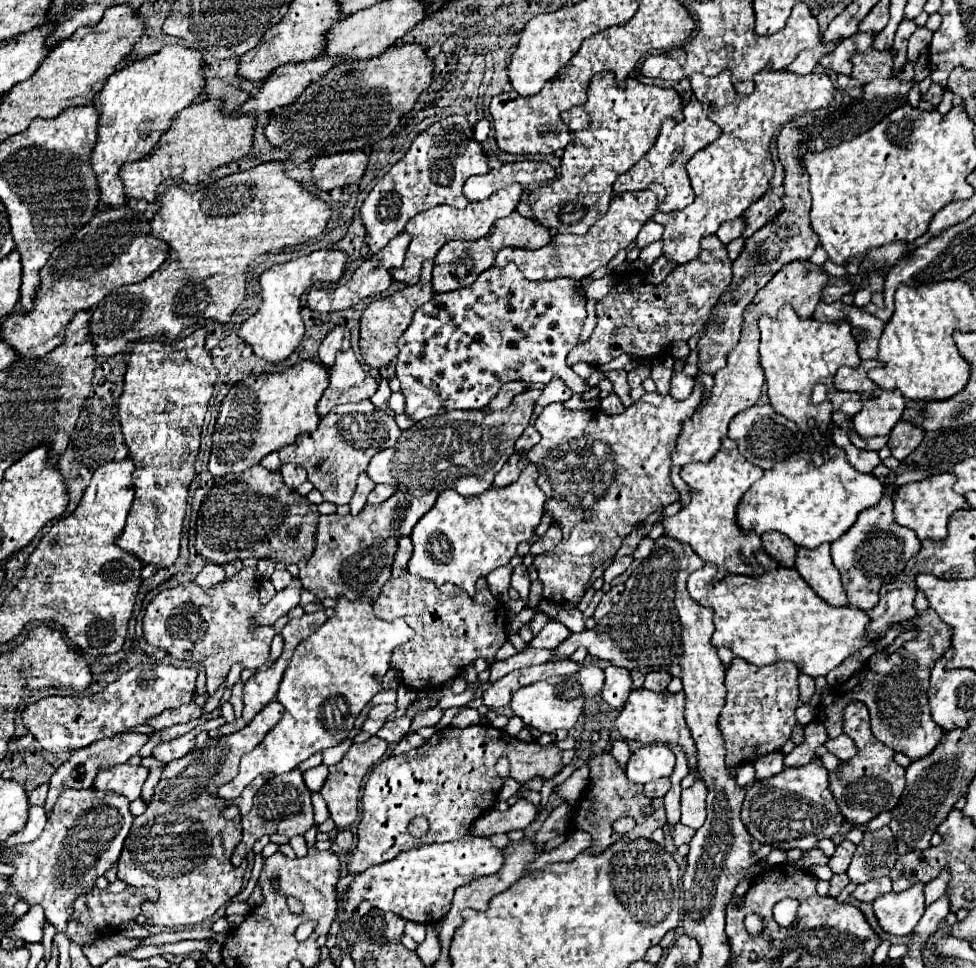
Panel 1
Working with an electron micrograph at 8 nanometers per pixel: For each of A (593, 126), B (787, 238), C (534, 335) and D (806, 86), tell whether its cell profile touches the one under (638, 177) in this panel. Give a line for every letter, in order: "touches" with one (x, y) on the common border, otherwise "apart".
A: touches (651, 146)
B: apart
C: apart
D: touches (695, 153)

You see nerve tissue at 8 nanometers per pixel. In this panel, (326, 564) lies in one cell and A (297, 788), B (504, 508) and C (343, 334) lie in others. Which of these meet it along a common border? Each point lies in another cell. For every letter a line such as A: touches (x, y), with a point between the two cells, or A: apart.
A: apart
B: touches (423, 515)
C: apart

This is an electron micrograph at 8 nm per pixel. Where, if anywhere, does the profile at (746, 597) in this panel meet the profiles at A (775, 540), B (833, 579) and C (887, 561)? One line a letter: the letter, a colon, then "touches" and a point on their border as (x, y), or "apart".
A: touches (775, 560)
B: touches (817, 593)
C: touches (859, 608)

